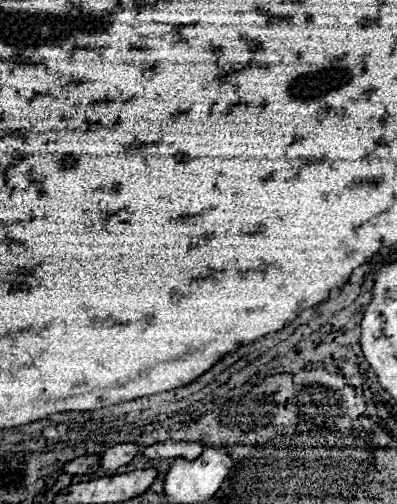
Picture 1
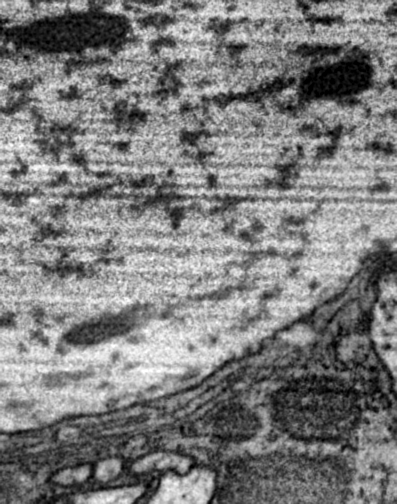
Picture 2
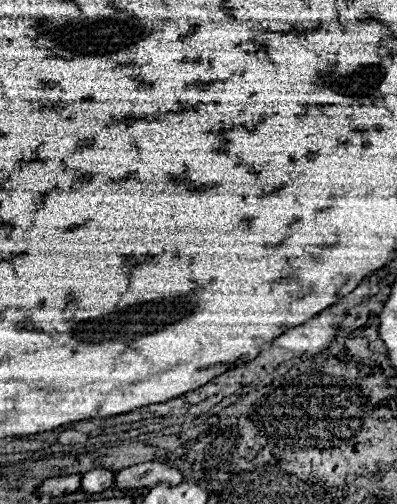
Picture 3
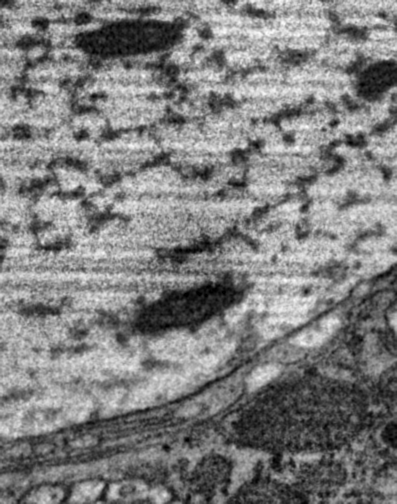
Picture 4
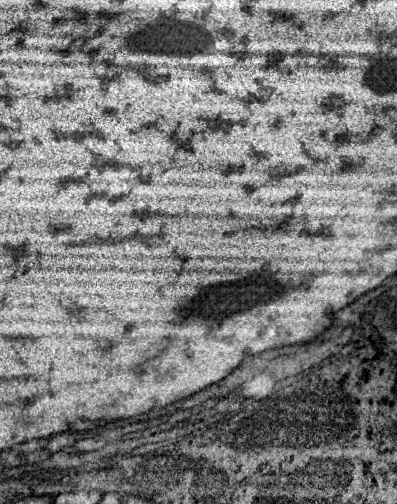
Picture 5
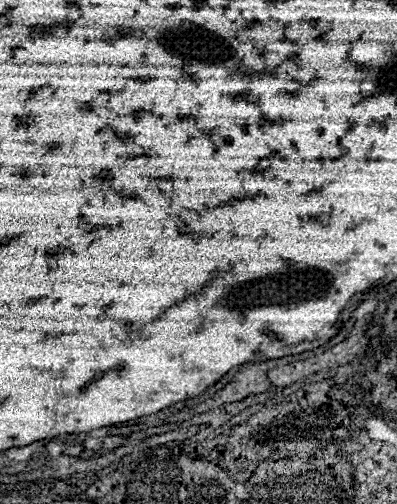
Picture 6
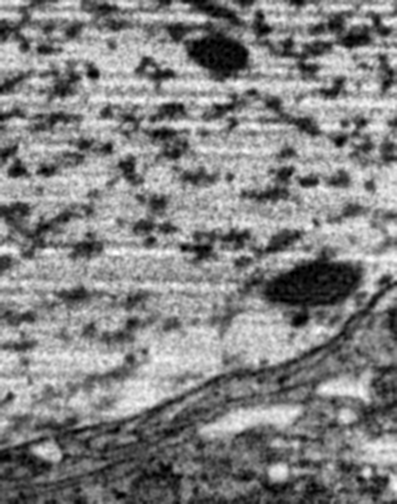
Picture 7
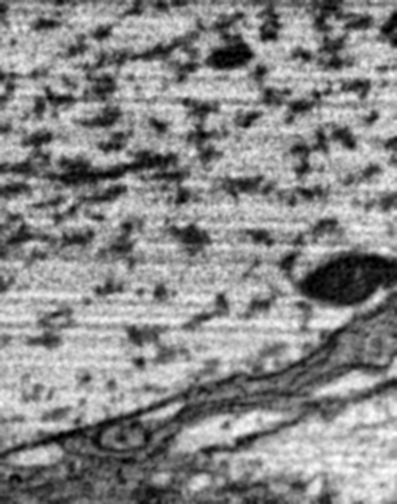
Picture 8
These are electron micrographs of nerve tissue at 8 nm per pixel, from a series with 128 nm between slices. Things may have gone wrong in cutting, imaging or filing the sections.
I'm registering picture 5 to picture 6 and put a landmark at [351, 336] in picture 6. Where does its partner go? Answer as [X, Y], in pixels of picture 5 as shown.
[351, 336]

